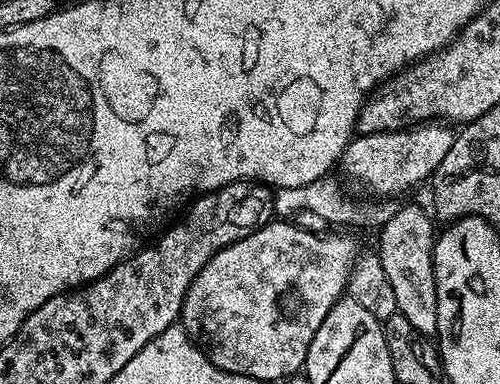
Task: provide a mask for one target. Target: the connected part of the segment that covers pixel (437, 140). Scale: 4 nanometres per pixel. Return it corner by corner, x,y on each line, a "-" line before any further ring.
446,122
416,123
404,131
382,131
368,135
356,134
343,150
341,168
351,179
379,195
399,195
418,183
426,184
441,165
456,132

